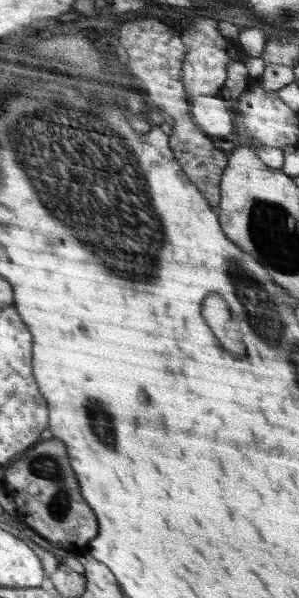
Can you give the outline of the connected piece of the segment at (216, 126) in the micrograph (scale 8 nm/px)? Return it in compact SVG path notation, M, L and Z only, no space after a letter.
M221 95L194 97L192 115L192 121L208 136L229 136L233 132L233 118Z

